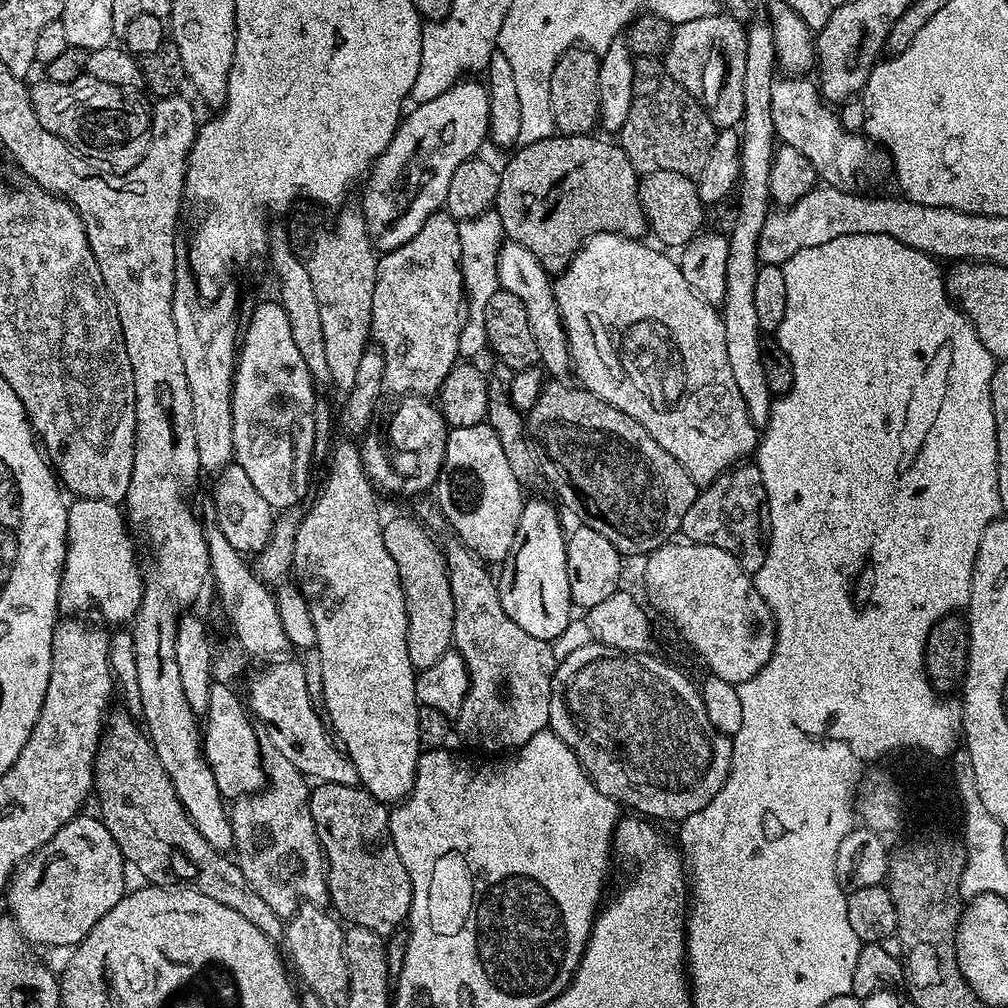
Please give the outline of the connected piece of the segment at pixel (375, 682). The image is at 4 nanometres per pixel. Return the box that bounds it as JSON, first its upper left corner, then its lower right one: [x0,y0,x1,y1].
[292,442,422,802]

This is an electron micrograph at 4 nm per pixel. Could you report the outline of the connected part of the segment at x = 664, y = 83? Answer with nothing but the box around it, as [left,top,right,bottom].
[623,56,718,177]

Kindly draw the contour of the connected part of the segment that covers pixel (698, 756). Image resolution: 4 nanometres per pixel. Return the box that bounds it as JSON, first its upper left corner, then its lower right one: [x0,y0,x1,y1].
[548,642,732,822]

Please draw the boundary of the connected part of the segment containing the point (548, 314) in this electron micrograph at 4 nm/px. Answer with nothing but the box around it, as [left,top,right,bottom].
[498,242,572,378]

